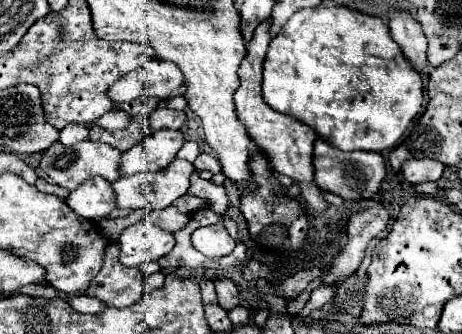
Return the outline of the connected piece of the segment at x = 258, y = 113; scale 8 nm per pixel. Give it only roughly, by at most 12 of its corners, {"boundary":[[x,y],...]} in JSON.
{"boundary":[[271,17],[239,65],[237,115],[271,169],[299,179],[303,205],[327,203],[313,183],[315,131],[261,97]]}

